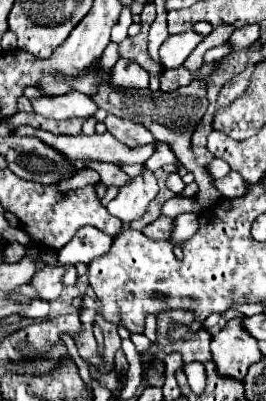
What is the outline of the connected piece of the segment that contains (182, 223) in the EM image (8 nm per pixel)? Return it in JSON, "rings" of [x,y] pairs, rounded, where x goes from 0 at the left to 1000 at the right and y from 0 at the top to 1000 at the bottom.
{"rings":[[[680,531],[658,541],[650,571],[643,571],[643,611],[650,611],[650,631],[665,636],[665,646],[688,643],[688,601],[718,596],[741,576],[741,536],[726,531]]]}

